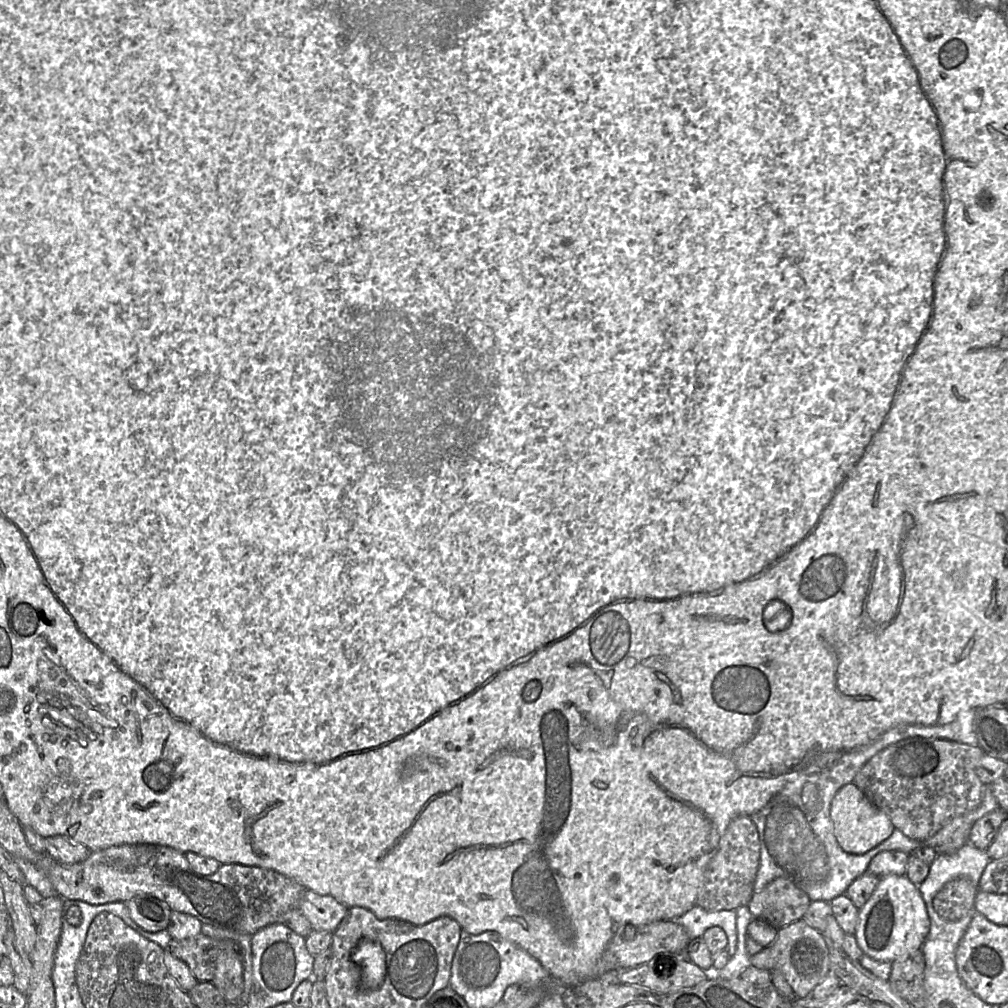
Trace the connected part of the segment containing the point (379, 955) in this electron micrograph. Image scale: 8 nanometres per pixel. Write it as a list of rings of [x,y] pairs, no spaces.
[[[363,940],[352,952],[352,961],[360,967],[363,987],[378,989],[386,973],[386,954],[378,942]]]

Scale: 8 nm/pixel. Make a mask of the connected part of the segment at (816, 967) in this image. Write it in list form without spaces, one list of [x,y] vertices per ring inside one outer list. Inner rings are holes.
[[[803,919],[778,930],[774,943],[750,957],[751,966],[760,970],[778,970],[791,986],[795,998],[811,996],[813,989],[830,974],[829,949],[821,932]]]

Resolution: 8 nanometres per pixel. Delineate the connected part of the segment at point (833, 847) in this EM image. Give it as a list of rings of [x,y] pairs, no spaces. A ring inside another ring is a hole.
[[[964,710],[950,723],[925,726],[918,724],[899,725],[883,733],[874,742],[847,751],[822,753],[820,760],[806,764],[794,777],[786,782],[760,810],[749,817],[754,822],[760,839],[760,863],[754,883],[754,892],[759,892],[778,877],[792,881],[803,890],[811,901],[827,901],[844,894],[854,879],[864,874],[871,859],[880,852],[900,850],[911,854],[920,846],[936,847],[964,823],[974,824],[985,814],[997,809],[999,804],[993,794],[991,784],[983,784],[979,805],[969,813],[946,823],[934,835],[924,840],[914,840],[899,829],[868,852],[857,855],[845,852],[838,844],[830,817],[833,797],[843,786],[852,783],[858,771],[879,751],[900,740],[910,737],[938,738],[957,741],[971,746],[979,746],[974,730],[975,710]],[[815,767],[821,768],[821,778],[816,778]]]

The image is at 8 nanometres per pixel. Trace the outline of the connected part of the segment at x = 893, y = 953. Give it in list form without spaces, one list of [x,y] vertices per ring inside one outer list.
[[[890,874],[879,878],[871,897],[859,909],[854,935],[864,954],[877,961],[892,963],[904,960],[922,948],[930,930],[930,919],[918,886],[906,875]]]

